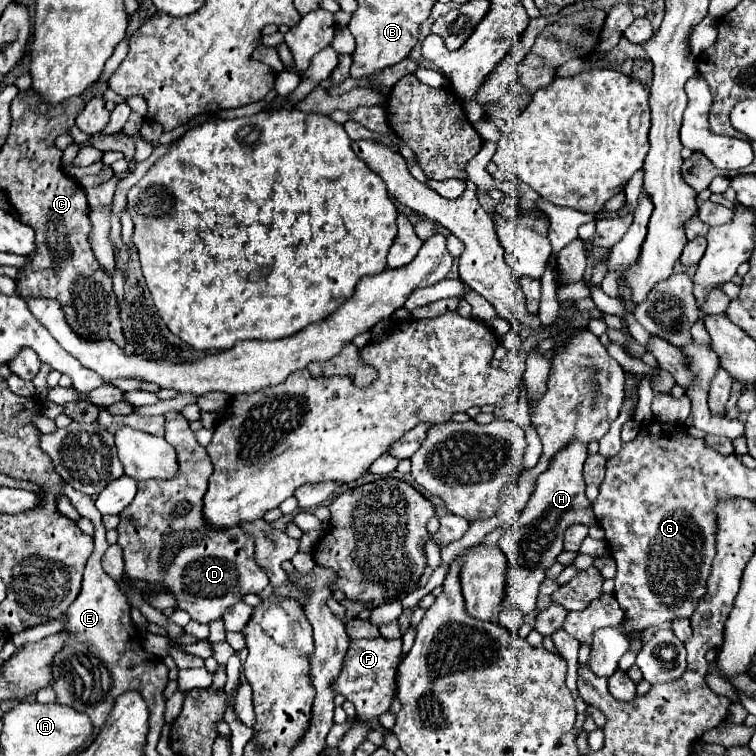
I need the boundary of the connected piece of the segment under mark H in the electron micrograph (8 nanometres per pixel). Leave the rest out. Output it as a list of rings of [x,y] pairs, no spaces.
[[[573,443],[561,449],[551,467],[537,479],[537,487],[519,521],[501,535],[499,547],[505,551],[509,569],[501,609],[515,607],[523,617],[533,613],[537,609],[539,587],[545,581],[545,573],[553,563],[557,563],[557,557],[563,551],[565,529],[569,529],[573,523],[595,523],[591,503],[585,497],[585,481],[581,473],[585,459],[587,447],[583,443]]]

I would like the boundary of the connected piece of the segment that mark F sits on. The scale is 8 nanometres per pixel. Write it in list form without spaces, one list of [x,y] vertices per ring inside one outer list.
[[[355,639],[349,643],[347,657],[337,681],[333,681],[333,693],[343,695],[357,709],[359,719],[379,717],[389,711],[395,697],[395,671],[401,659],[401,639]]]

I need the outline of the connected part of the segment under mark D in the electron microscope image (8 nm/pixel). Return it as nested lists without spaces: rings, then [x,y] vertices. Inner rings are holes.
[[[165,413],[165,439],[177,451],[177,477],[169,481],[141,481],[133,503],[119,515],[121,523],[117,533],[125,559],[125,575],[133,581],[163,585],[167,593],[173,593],[177,601],[175,609],[187,611],[197,623],[209,623],[221,619],[243,595],[261,593],[269,585],[269,579],[253,559],[255,549],[249,535],[241,529],[215,529],[205,521],[203,497],[213,465],[205,447],[195,441],[189,421],[181,413]],[[183,549],[185,555],[181,555],[181,561],[185,561],[185,571],[181,567],[173,571],[173,561]]]

